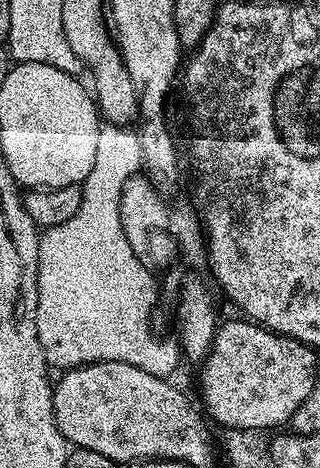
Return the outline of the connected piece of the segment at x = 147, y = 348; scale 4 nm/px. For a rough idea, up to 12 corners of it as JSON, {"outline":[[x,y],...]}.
{"outline":[[104,122],[78,212],[41,233],[49,367],[171,379],[155,273],[122,232],[139,133]]}

